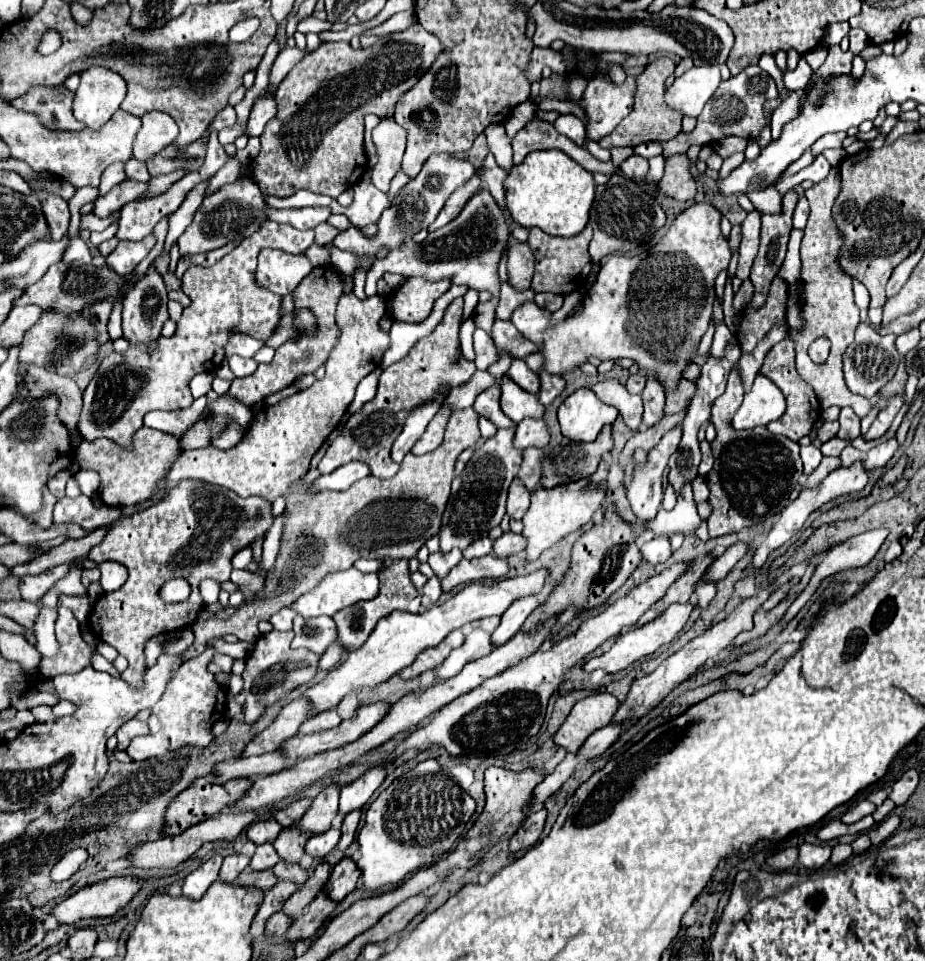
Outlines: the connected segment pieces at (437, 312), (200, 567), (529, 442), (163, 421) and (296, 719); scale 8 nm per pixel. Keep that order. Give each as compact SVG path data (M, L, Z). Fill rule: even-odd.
M451 285L451 289L447 293L443 293L435 305L433 305L433 313L423 321L423 323L401 323L401 321L393 321L393 327L389 331L389 337L391 337L391 345L387 349L387 353L383 355L383 361L381 361L381 367L389 367L391 363L403 359L409 349L425 335L429 335L433 331L433 327L437 325L437 321L443 317L447 305L455 299L455 297L463 297L467 291L465 285Z
M181 481L161 503L129 517L119 517L107 527L107 535L87 557L93 561L117 561L127 565L129 579L121 589L103 595L95 603L89 615L89 627L101 641L113 645L119 655L129 661L129 669L121 673L121 679L133 685L139 683L145 673L143 647L147 639L157 633L173 633L191 627L203 609L203 601L197 597L199 583L203 579L227 581L231 557L255 539L261 539L271 525L271 501L263 497L243 499L219 485ZM173 577L187 579L191 595L181 603L167 605L159 599L159 589Z
M523 419L517 425L517 433L515 433L515 441L513 441L515 449L527 449L527 447L545 449L547 443L549 443L549 431L543 421Z
M199 397L193 401L187 409L177 411L151 411L145 415L145 425L151 429L159 429L163 433L169 433L173 437L183 437L203 415L205 411L205 397Z
M305 697L291 701L289 705L285 705L281 709L277 719L245 747L243 757L263 755L263 753L279 749L283 745L283 741L295 737L299 731L299 725L303 721L307 721L309 717L313 717L315 713L317 713L315 707L311 707L311 701L307 701Z

